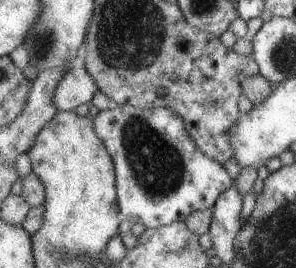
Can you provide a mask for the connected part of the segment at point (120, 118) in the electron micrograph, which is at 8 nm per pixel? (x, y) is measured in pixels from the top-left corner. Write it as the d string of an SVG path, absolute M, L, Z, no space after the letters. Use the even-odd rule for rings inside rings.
M117 105L114 109L99 111L94 119L94 130L113 157L117 169L118 206L122 217L146 228L166 227L174 222L186 221L194 212L213 208L222 196L235 184L228 170L213 157L206 156L198 144L186 132L185 121L172 108L136 108L133 105Z

